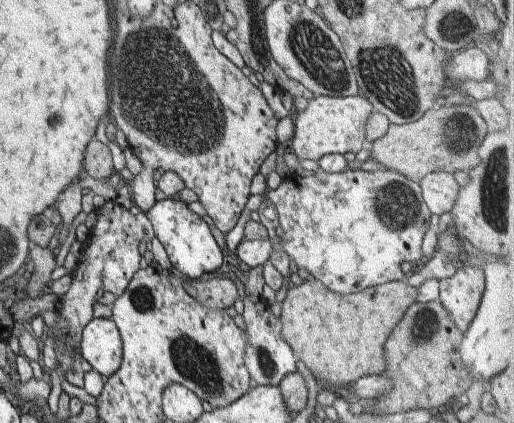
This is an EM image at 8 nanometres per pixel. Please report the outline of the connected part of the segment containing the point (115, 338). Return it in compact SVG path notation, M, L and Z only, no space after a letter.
M95 318L83 329L79 346L92 369L110 377L122 363L122 338L113 319Z

